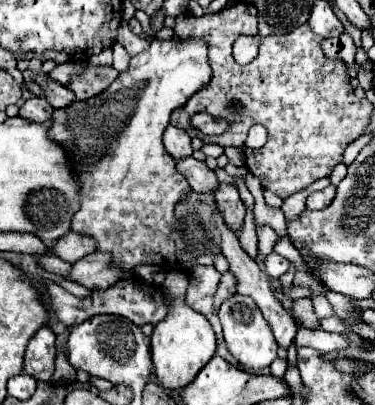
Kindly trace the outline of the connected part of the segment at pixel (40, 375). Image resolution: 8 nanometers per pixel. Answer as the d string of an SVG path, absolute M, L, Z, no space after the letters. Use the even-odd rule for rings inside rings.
M42 326L30 340L24 356L24 370L36 380L48 382L54 374L54 358L56 358L56 346L54 346L54 332L48 326Z

